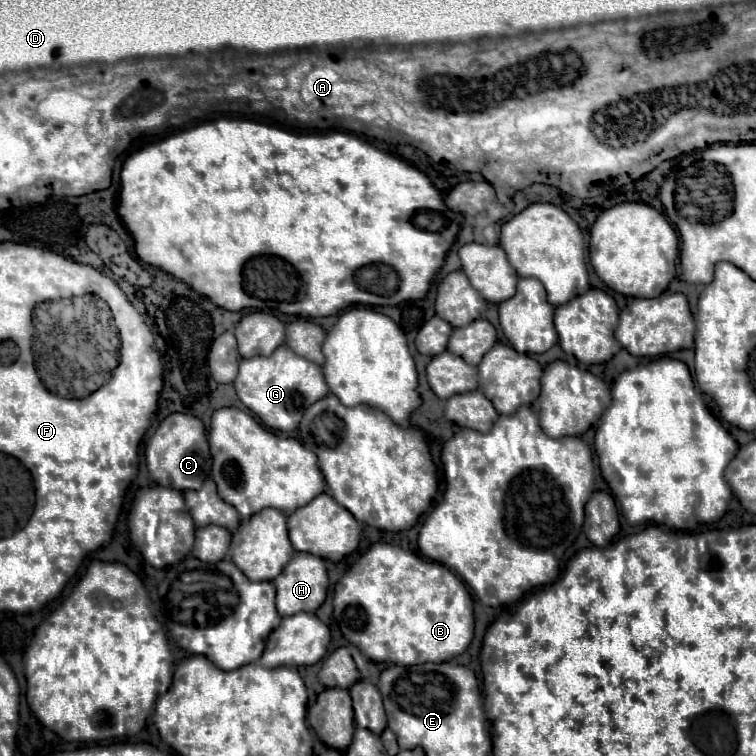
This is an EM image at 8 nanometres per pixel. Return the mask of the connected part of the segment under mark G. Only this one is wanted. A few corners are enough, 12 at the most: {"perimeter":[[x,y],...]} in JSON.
{"perimeter":[[281,345],[241,359],[235,391],[267,427],[297,429],[329,389]]}

